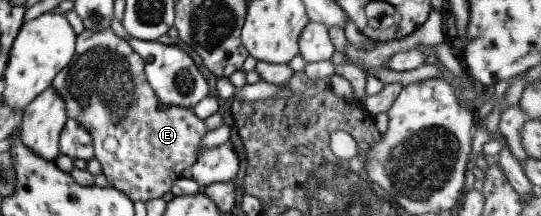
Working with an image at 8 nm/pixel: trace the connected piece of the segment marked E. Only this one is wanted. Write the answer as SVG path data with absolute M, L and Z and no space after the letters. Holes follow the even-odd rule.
M110 28L92 32L84 29L74 42L73 58L56 74L50 88L63 100L67 118L79 122L87 129L93 141L93 158L100 164L107 184L123 192L129 200L159 198L170 190L174 180L181 177L183 170L190 170L195 163L195 151L205 135L203 119L197 118L191 108L162 105L146 82L143 59L125 42L113 34ZM113 138L115 148L103 148L105 140Z

